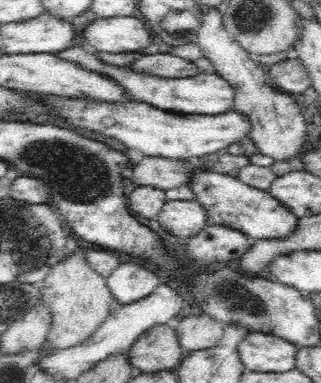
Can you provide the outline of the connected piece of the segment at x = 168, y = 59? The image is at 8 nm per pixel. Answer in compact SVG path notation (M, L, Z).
M171 53L145 54L131 62L134 72L144 72L162 78L188 78L202 72L193 62Z

